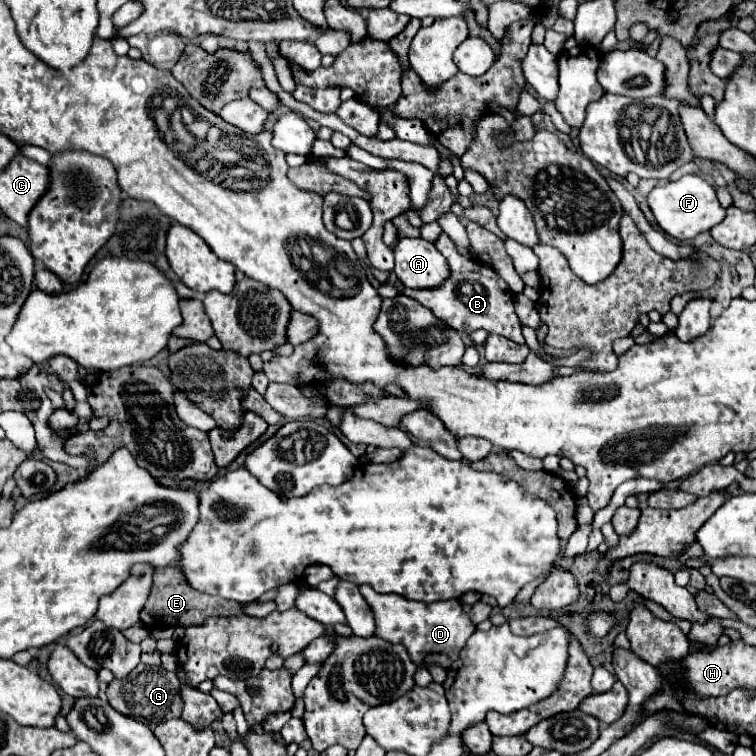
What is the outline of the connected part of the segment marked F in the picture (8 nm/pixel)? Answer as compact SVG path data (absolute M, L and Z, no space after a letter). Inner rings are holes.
M684 175L674 183L664 183L652 189L648 195L648 205L664 233L678 241L686 241L696 237L698 233L710 231L714 225L724 221L724 207L718 203L716 191L712 185L700 175Z

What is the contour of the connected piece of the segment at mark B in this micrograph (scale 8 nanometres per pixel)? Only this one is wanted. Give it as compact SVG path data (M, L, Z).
M442 233L442 237L436 241L436 249L450 263L450 271L452 271L450 279L436 289L404 289L404 293L410 299L420 301L440 321L444 321L446 325L450 325L452 329L456 329L460 333L486 329L490 335L502 335L518 345L524 345L520 319L514 311L514 297L512 297L512 291L506 285L506 281L500 275L482 275L480 269L484 265L478 265L472 259L462 257L446 233Z

